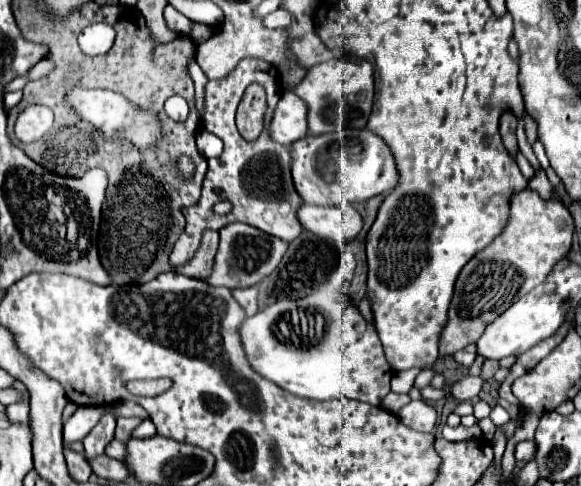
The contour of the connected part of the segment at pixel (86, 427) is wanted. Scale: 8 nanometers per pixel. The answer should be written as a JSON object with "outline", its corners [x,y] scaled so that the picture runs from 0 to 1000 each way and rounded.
{"outline":[[[191,833],[184,835],[136,835],[133,848],[108,872],[108,901],[112,909],[139,909],[157,881],[170,868],[174,852],[184,848],[196,852],[196,840]]]}

